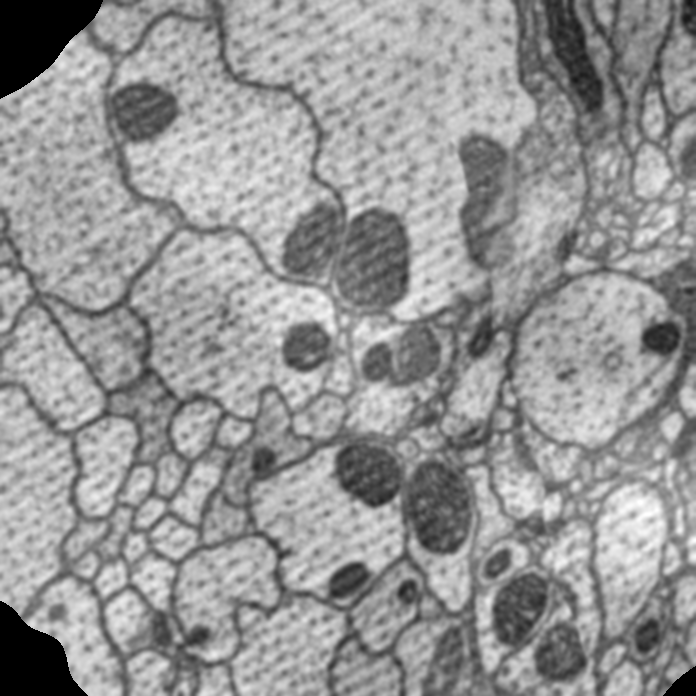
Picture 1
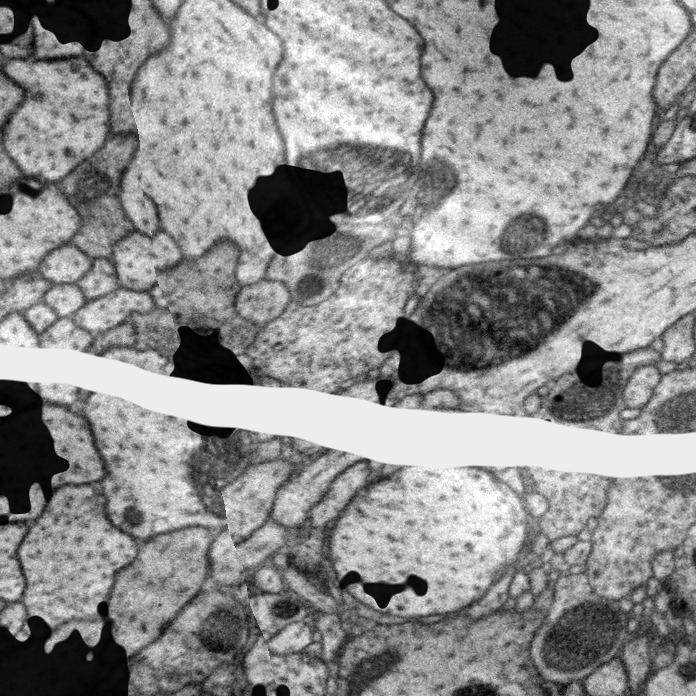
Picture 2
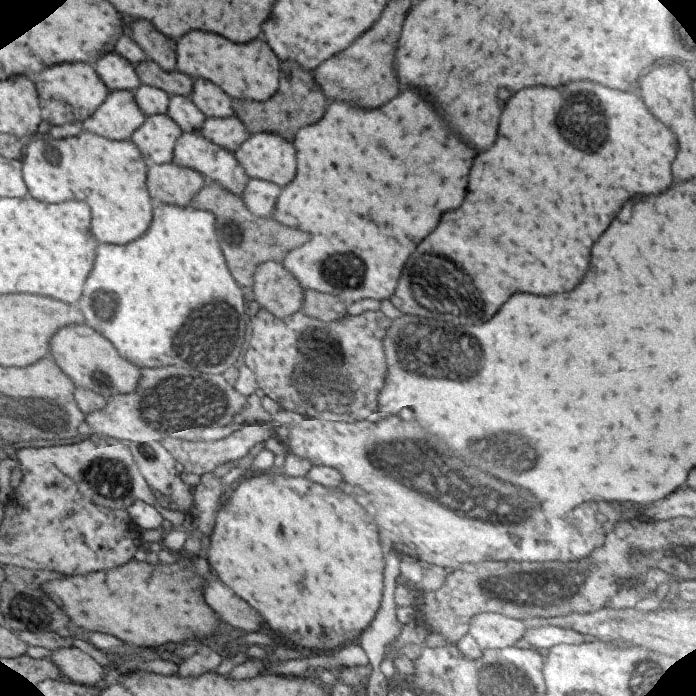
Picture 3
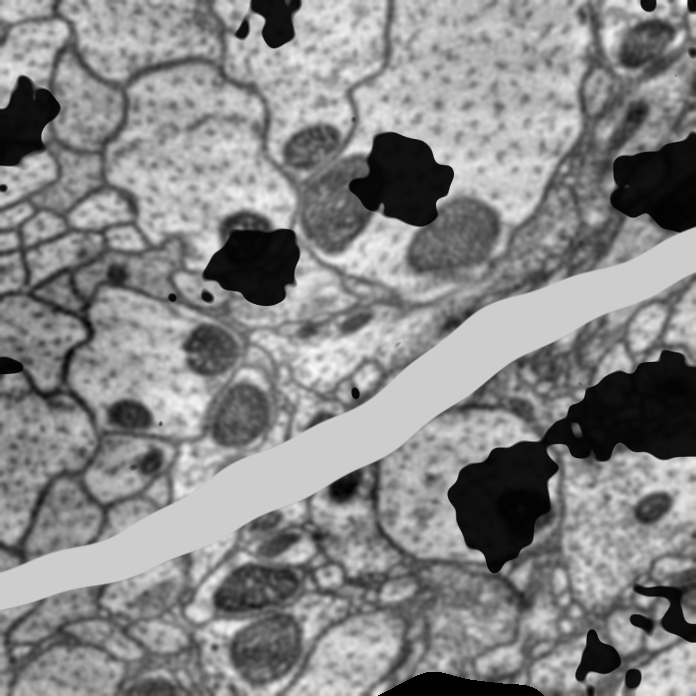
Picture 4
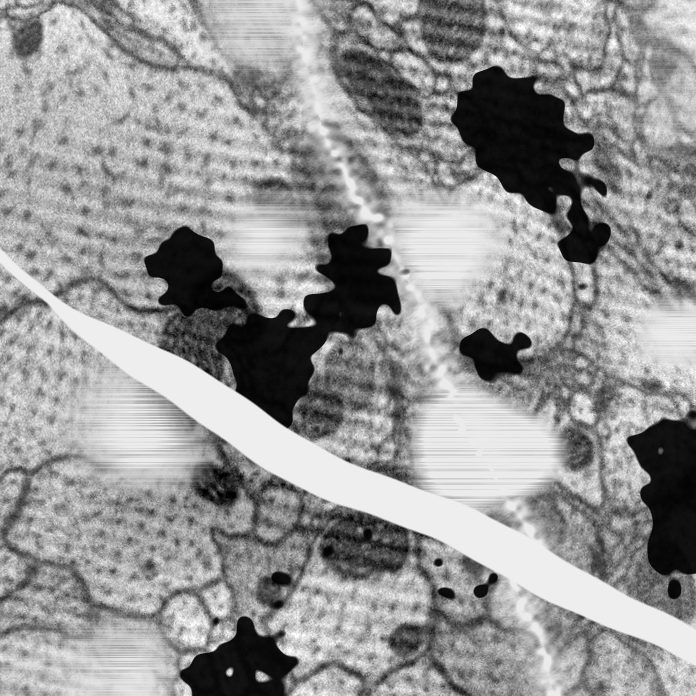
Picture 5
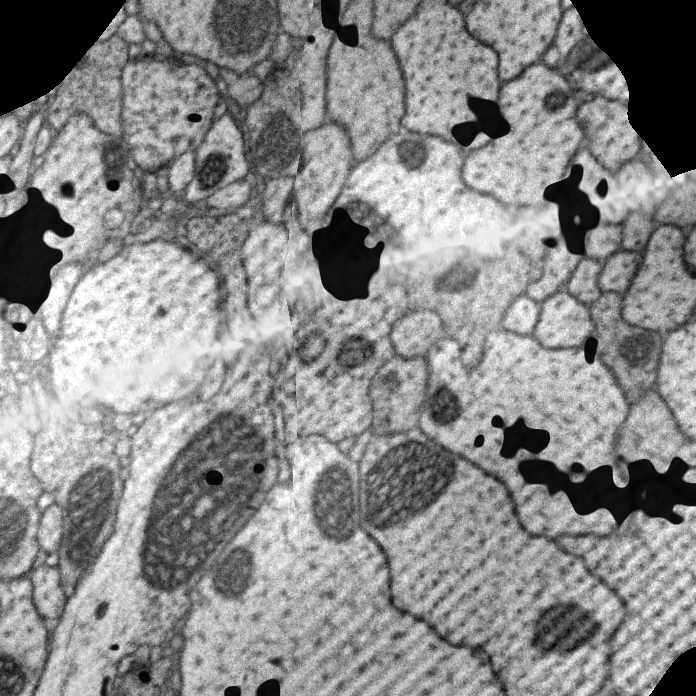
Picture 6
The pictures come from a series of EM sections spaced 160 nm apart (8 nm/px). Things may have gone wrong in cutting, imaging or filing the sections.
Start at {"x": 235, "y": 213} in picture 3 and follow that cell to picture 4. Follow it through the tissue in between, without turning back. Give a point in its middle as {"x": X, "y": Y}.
{"x": 146, "y": 273}

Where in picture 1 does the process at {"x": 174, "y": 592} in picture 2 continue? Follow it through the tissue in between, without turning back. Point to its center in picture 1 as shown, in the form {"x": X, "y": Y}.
{"x": 369, "y": 689}

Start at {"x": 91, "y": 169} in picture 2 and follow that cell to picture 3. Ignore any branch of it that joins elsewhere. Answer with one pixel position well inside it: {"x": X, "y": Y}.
{"x": 298, "y": 102}

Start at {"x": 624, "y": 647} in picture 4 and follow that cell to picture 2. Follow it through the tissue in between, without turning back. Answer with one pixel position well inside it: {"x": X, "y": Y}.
{"x": 609, "y": 682}

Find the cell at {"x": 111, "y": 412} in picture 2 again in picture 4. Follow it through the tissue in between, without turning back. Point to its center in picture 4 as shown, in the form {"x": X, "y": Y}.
{"x": 157, "y": 361}

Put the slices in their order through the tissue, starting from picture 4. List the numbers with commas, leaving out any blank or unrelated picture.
4, 1, 3, 5, 6, 2

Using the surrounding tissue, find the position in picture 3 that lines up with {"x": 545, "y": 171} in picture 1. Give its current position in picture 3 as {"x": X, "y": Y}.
{"x": 491, "y": 530}

